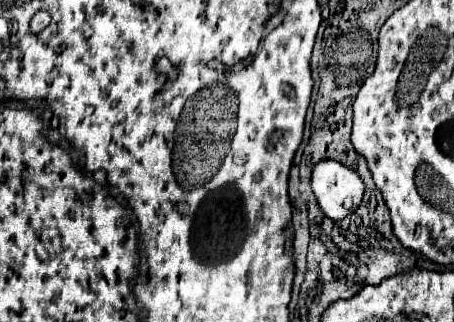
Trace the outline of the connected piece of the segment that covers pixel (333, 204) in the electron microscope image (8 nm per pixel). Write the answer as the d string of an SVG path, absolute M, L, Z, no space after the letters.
M321 160L315 164L311 186L319 206L335 222L353 214L359 208L365 192L361 176L333 160Z

